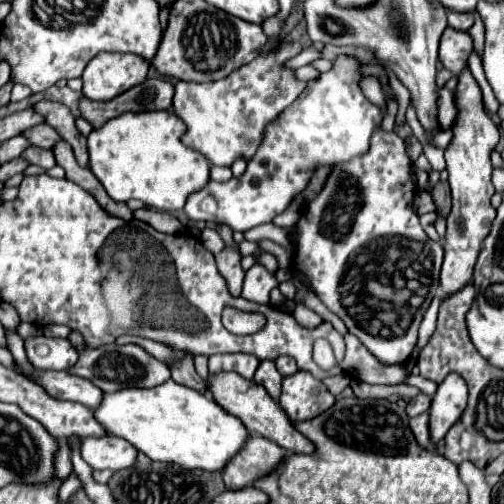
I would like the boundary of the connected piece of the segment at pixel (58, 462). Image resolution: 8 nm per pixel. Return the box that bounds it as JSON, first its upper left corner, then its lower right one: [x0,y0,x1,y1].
[53,439,73,481]

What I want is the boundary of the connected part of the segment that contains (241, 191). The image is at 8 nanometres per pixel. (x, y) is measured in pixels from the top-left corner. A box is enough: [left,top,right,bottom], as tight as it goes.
[185,55,381,231]

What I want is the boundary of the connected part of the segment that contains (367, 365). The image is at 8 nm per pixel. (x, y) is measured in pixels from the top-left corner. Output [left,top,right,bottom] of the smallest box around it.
[343,333,409,385]

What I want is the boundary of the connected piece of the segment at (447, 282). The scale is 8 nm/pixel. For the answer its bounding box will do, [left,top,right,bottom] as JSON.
[441,67,499,297]

